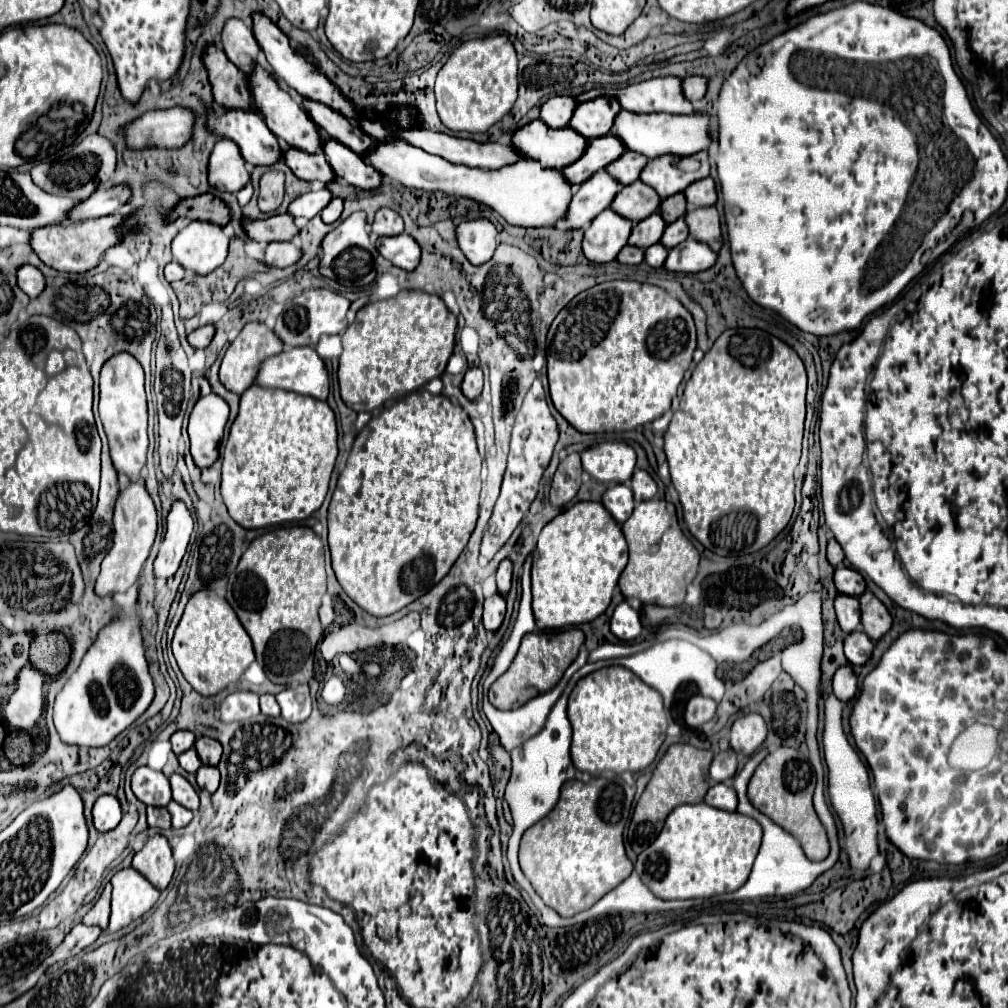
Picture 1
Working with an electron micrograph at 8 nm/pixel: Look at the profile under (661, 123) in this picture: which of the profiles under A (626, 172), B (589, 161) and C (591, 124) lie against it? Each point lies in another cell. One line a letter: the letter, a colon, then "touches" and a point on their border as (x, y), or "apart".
A: touches (639, 152)
B: touches (619, 138)
C: touches (614, 121)

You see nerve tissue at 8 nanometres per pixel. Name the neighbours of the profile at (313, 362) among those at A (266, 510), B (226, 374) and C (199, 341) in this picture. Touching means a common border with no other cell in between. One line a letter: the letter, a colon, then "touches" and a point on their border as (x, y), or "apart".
A: touches (290, 390)
B: touches (263, 363)
C: apart

